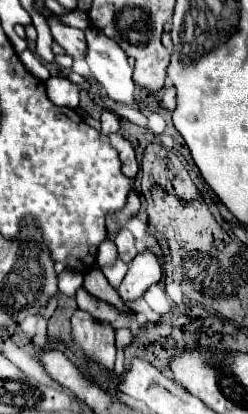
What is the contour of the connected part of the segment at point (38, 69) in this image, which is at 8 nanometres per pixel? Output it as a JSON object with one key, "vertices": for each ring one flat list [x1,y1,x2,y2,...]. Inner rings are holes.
{"vertices":[[25,49,25,51,19,55,19,59,23,61,23,65,25,65,37,79,41,79,41,81,47,81,47,79,49,79,47,67,45,67,29,49]]}

